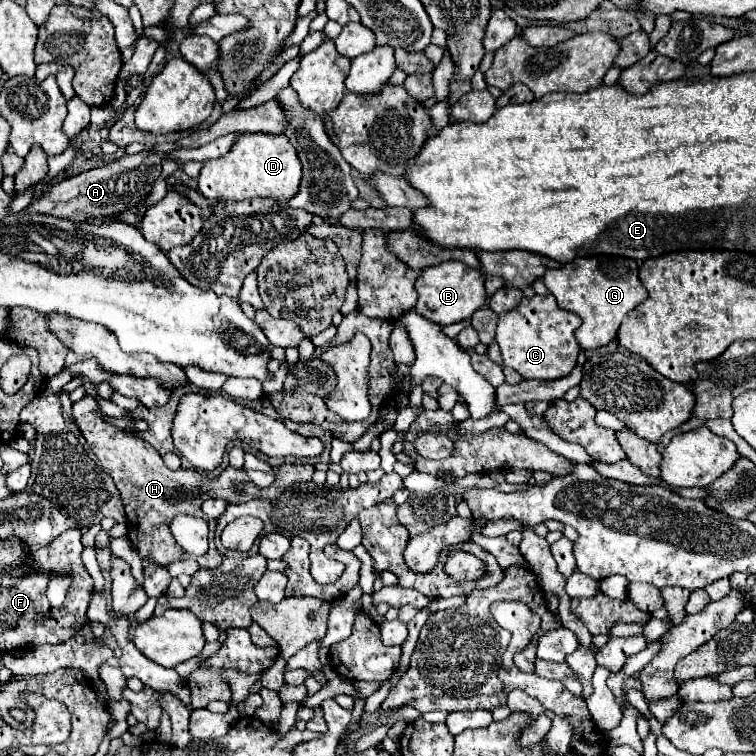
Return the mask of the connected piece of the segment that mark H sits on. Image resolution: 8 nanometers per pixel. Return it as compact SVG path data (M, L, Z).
M85 396L83 400L73 404L71 412L73 412L75 424L81 430L83 438L87 440L87 444L91 446L91 450L99 458L101 468L113 478L113 482L115 482L115 486L121 494L125 514L127 514L127 522L129 522L129 526L127 526L129 528L129 540L137 548L141 560L155 562L155 564L161 564L161 566L167 566L173 560L189 558L189 554L175 542L175 538L171 536L171 530L169 530L169 522L177 514L199 516L199 518L209 522L209 528L211 528L209 550L207 550L205 556L197 558L197 562L199 562L201 568L215 568L215 566L221 564L223 556L219 554L219 550L215 548L215 542L213 542L215 520L209 520L201 510L201 504L205 500L221 498L229 504L241 504L241 502L249 502L253 498L275 500L287 486L291 486L295 482L307 482L307 480L313 478L313 472L315 472L315 468L311 464L285 462L285 464L279 466L275 482L269 488L257 488L247 478L247 472L243 468L227 466L219 476L211 476L211 474L205 474L205 472L199 472L199 470L187 470L187 468L169 470L165 466L161 454L151 444L139 440L139 436L133 434L133 432L125 432L125 430L115 428L113 424L107 424L103 420L103 412L99 410L97 398Z

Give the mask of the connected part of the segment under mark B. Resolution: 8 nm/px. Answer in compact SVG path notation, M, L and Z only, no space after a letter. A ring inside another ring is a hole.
M443 262L437 266L425 268L415 282L415 290L419 294L415 304L417 314L421 314L423 318L439 326L447 326L447 324L455 324L471 318L473 312L483 306L487 296L483 274L479 270L473 270L471 266L465 266L463 262Z

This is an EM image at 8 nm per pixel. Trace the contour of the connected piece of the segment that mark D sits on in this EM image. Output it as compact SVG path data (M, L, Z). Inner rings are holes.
M239 134L231 152L217 160L207 160L199 174L199 192L209 200L249 200L269 198L291 200L301 182L301 162L289 140L281 134Z

